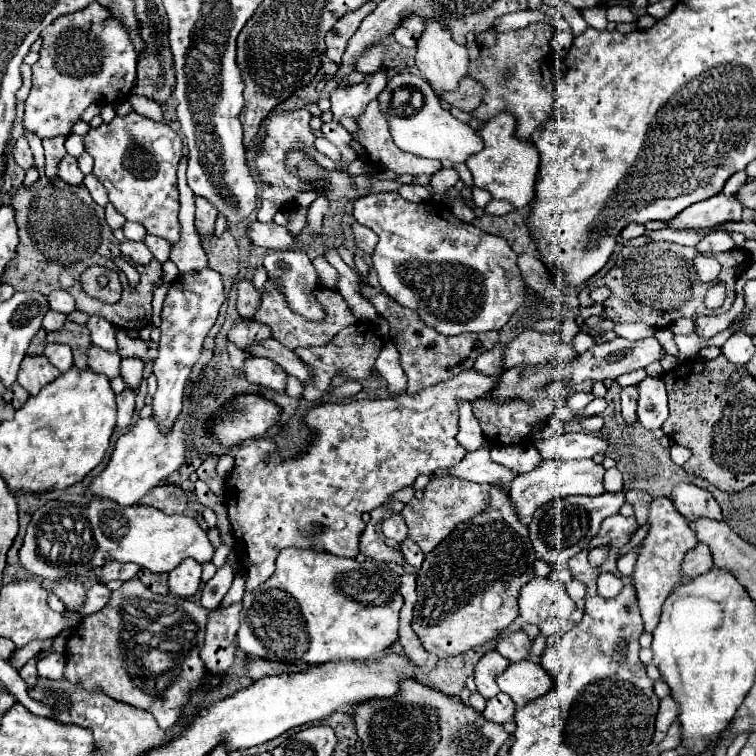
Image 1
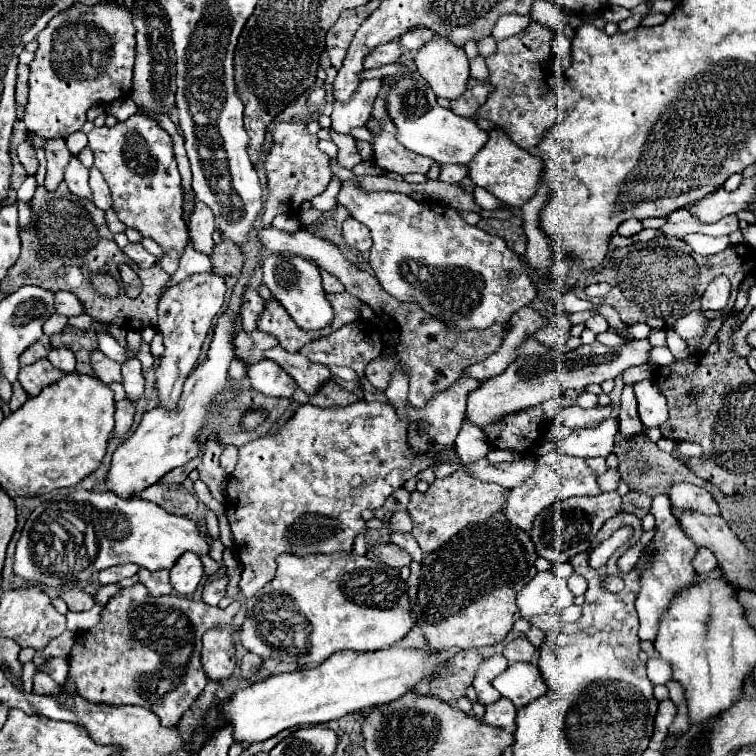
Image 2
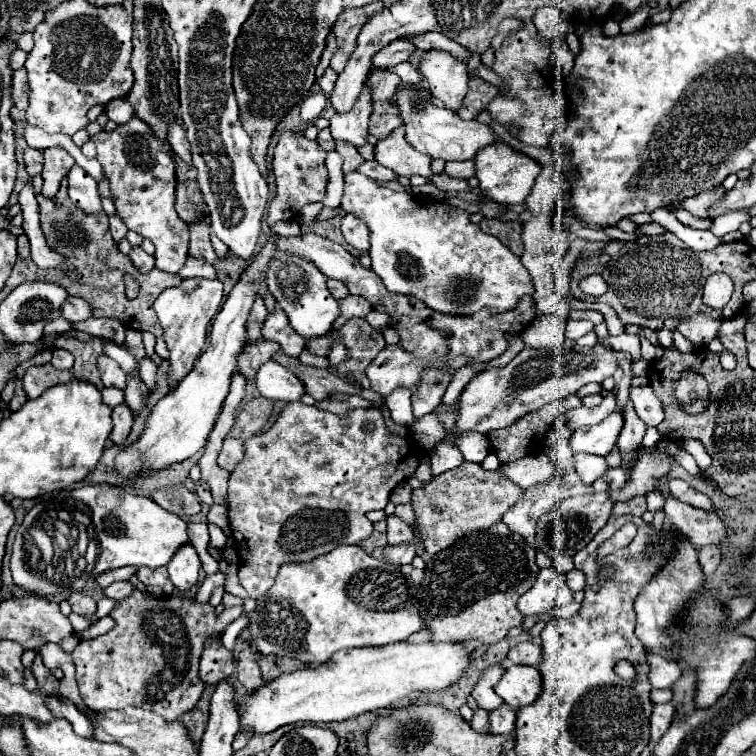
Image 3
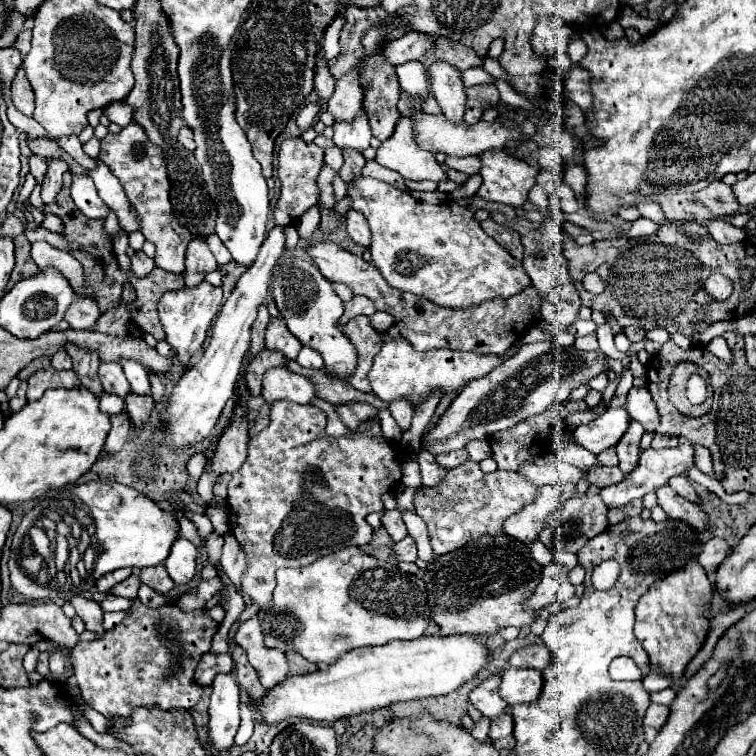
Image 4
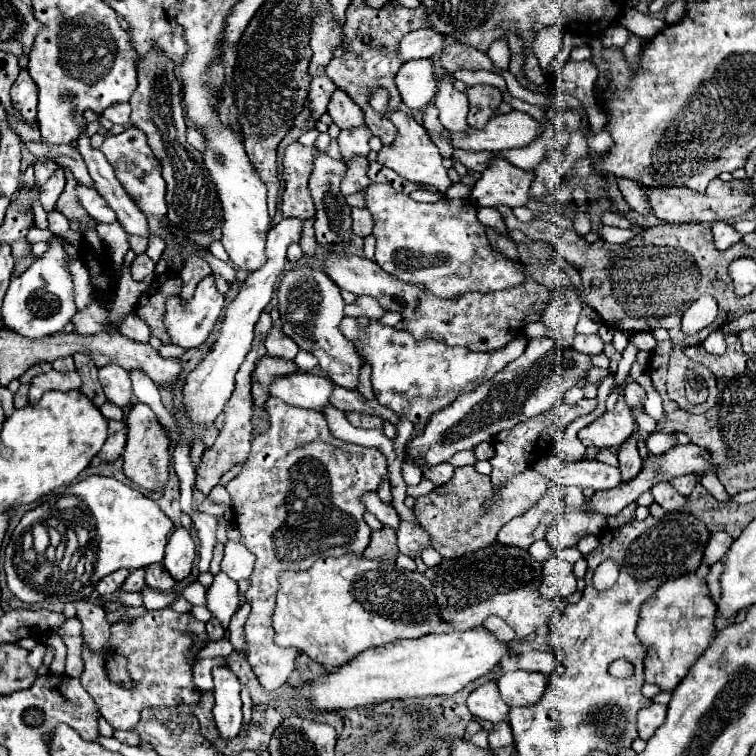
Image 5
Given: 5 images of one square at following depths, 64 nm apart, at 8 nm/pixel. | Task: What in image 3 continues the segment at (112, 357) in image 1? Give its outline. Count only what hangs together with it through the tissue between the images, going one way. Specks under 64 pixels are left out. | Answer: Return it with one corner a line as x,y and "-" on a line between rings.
102,354
98,360
98,370
100,370
100,378
102,378
104,386
114,386
118,390
126,388
126,374
122,372
122,368
118,366
116,360

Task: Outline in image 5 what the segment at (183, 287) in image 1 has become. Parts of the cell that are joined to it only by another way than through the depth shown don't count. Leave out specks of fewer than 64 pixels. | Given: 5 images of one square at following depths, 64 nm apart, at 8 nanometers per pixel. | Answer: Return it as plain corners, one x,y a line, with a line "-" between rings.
206,276
196,286
196,292
194,292
194,296
192,296
192,300
188,304
182,304
178,296
176,298
170,298
166,302
166,320
164,320
164,324
168,326
168,332
172,334
172,342
174,344
178,344
182,348
196,348
202,342
206,342
208,336
212,334
214,326
222,322
224,310
226,310
224,296
216,290
214,278
212,276

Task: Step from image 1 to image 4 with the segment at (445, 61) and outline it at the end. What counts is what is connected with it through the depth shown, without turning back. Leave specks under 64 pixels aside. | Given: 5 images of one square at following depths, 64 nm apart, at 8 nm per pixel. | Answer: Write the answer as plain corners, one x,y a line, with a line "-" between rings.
438,60
428,68
428,74
430,74
430,84
432,84
430,90
434,92
434,98
438,100
442,114
452,124
462,122
464,112
466,112
466,92
460,80
460,70

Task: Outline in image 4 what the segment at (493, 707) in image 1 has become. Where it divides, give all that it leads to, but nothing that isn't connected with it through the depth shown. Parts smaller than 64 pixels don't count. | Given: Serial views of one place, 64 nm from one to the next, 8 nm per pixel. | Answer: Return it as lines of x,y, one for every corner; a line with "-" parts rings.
502,714
500,718
492,720
492,724
490,724
490,742
498,742
502,738
512,736
512,728
514,728
514,724
512,724
510,714

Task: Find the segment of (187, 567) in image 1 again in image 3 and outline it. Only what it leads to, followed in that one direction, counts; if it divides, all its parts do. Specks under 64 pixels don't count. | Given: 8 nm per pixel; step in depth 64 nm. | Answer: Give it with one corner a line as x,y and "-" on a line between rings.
182,544
168,562
170,580
178,590
192,588
198,580
198,570
200,570
200,558
192,544

